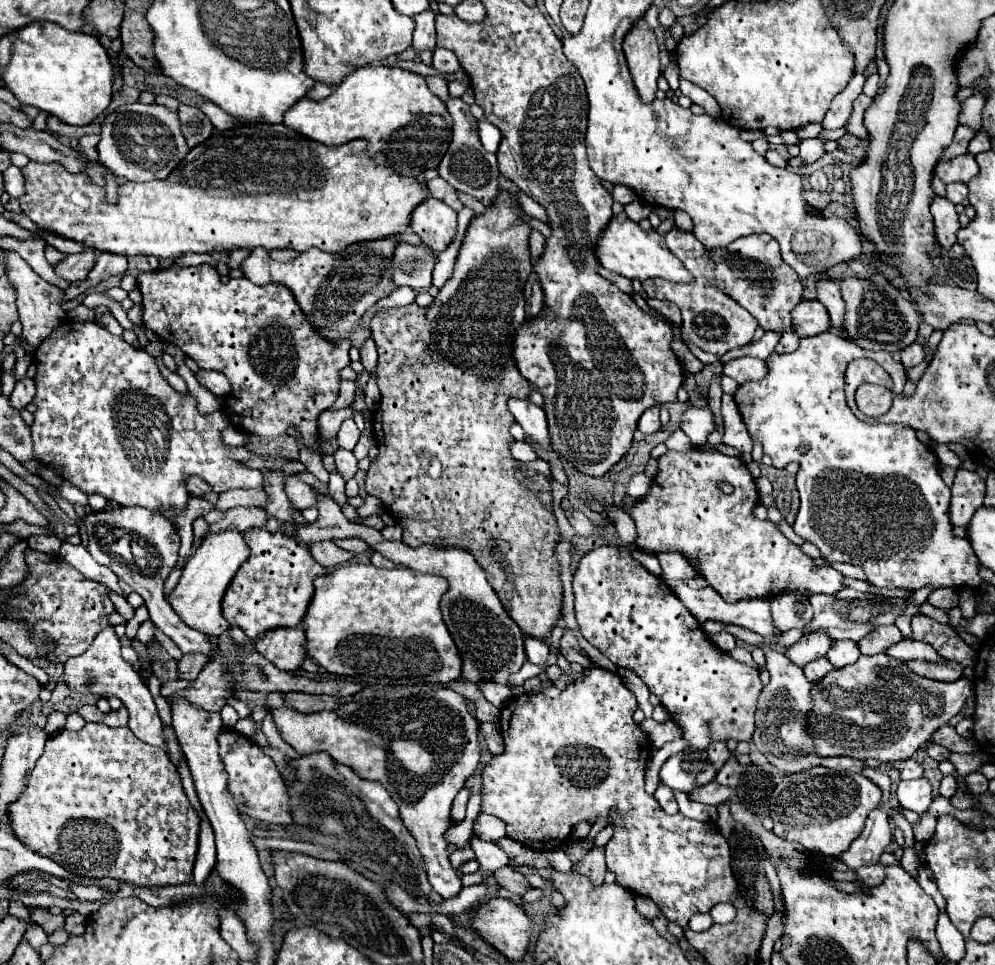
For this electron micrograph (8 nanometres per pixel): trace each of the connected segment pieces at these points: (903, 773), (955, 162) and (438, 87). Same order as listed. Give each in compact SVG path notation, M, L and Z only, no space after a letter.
M914 759L904 761L900 767L900 779L918 779L918 777L922 777L922 773L924 773L924 767L920 763L916 763Z
M970 153L964 157L954 157L952 161L938 163L934 173L948 185L948 183L968 183L972 177L978 175L978 165Z
M426 77L426 81L428 81L428 87L432 89L432 93L434 93L442 103L446 103L446 101L448 101L448 83L446 83L444 79L440 79L440 77Z

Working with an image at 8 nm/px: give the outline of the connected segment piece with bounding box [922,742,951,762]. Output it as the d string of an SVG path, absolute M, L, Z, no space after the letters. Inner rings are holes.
M928 742L922 746L922 749L925 749L928 756L937 760L938 762L946 760L951 753L949 750L942 746L932 743L928 744Z

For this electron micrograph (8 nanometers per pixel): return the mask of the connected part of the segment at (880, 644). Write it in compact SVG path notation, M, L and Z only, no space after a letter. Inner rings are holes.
M886 625L886 627L878 627L874 629L870 635L866 635L864 639L860 639L860 651L864 655L874 655L874 653L886 653L888 647L892 647L894 643L902 641L902 635L898 631L896 625Z

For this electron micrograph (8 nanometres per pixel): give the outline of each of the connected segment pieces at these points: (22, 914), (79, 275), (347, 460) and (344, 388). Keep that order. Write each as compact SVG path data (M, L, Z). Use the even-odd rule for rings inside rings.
M10 901L9 902L9 914L23 919L27 922L28 927L36 926L37 924L30 918L29 910L19 901Z
M86 249L78 255L66 255L58 265L54 265L54 273L68 281L84 281L90 269L96 263L96 255L92 249Z
M338 449L336 453L334 453L334 461L336 461L336 469L338 469L338 473L348 481L350 477L354 477L354 473L358 471L358 461L356 461L356 457L350 453L350 451L346 451L346 449Z
M342 381L340 383L340 391L338 391L338 399L330 407L330 411L338 411L338 409L344 409L344 407L350 407L354 403L356 391L358 391L356 381Z

